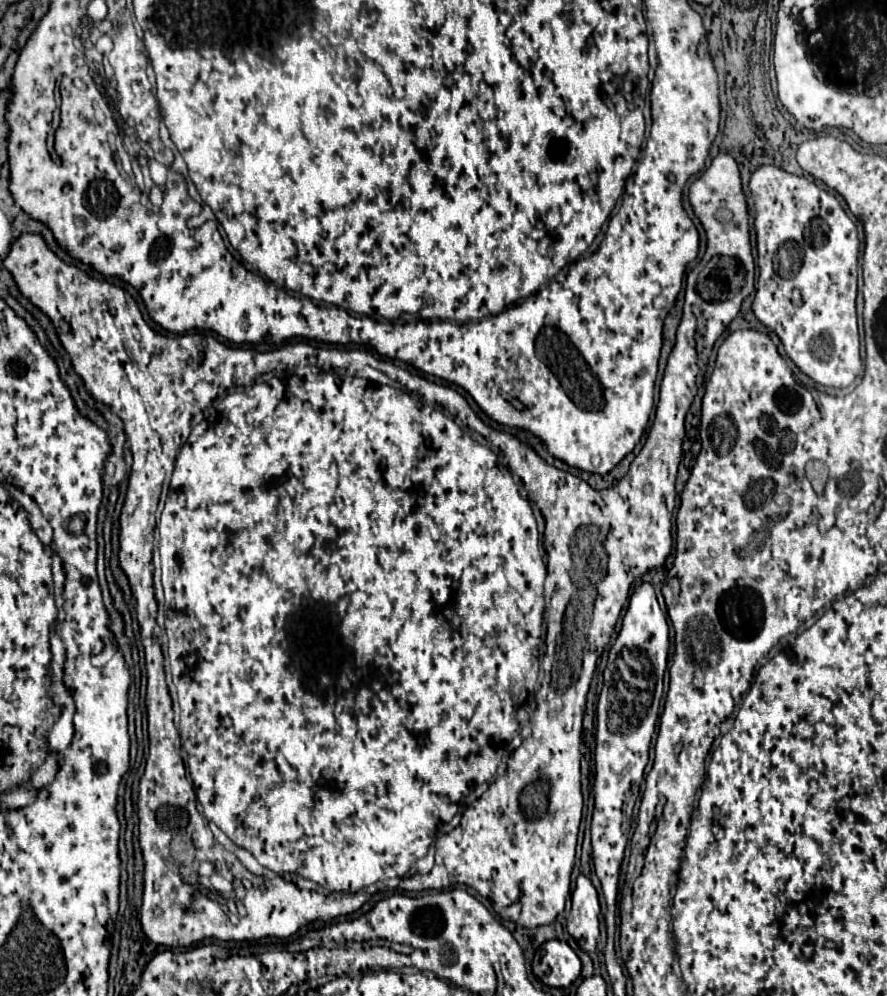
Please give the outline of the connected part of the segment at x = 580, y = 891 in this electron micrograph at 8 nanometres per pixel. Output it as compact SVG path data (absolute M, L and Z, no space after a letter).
M577 877L571 903L573 907L567 917L567 931L583 951L593 953L599 939L599 897L589 877Z

